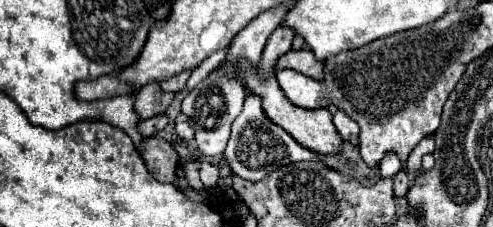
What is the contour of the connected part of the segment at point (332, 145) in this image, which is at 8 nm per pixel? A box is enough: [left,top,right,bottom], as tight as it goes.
[241,62,343,156]

